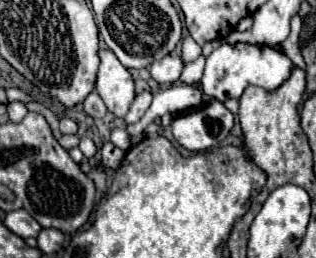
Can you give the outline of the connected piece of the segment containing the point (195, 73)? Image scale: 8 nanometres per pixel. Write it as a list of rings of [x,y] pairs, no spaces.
[[[199,56],[195,62],[189,62],[189,64],[183,68],[181,82],[183,82],[183,84],[197,84],[197,82],[201,80],[201,74],[203,74],[203,62],[205,62],[203,56]]]

